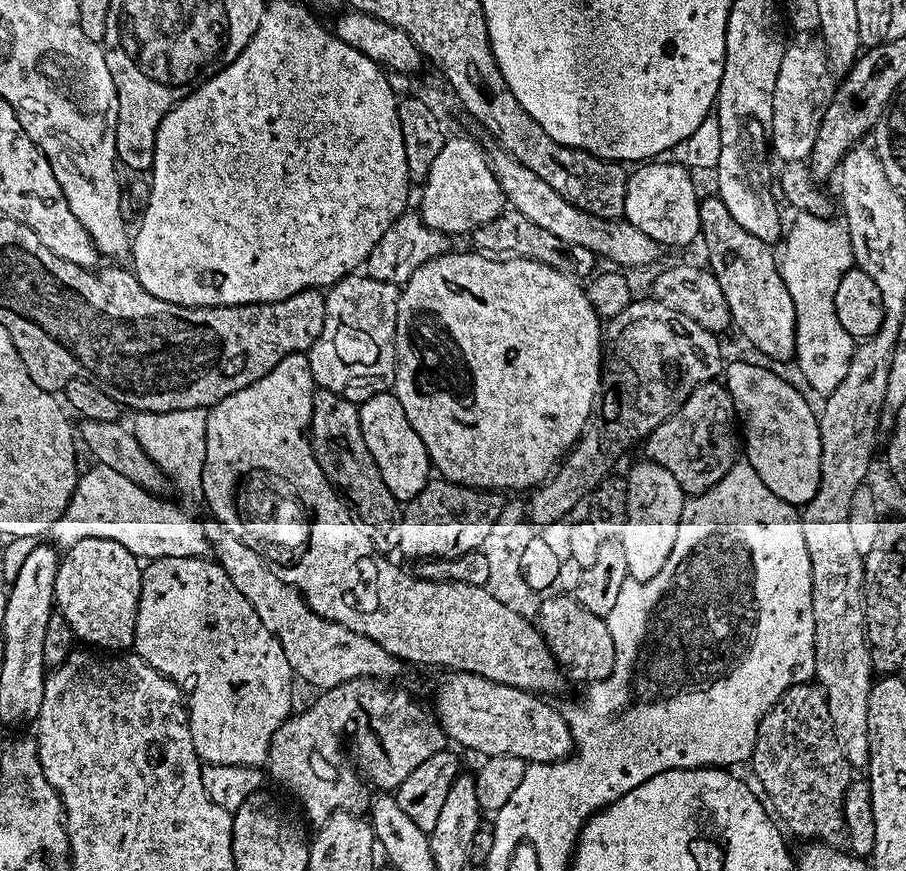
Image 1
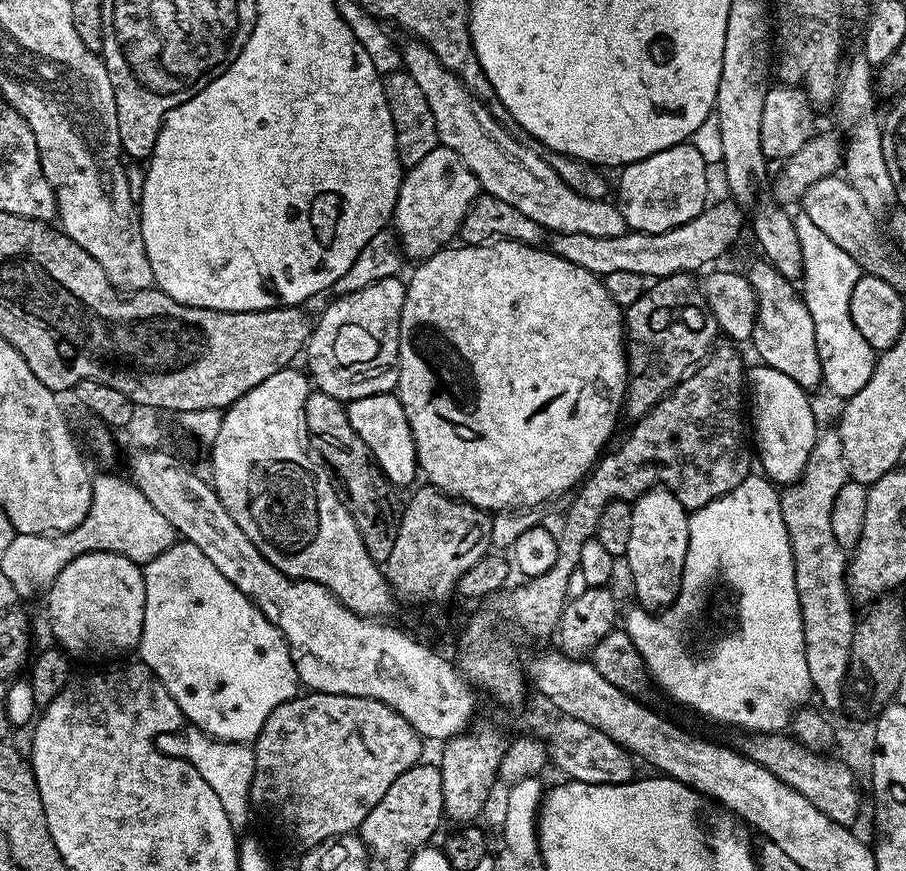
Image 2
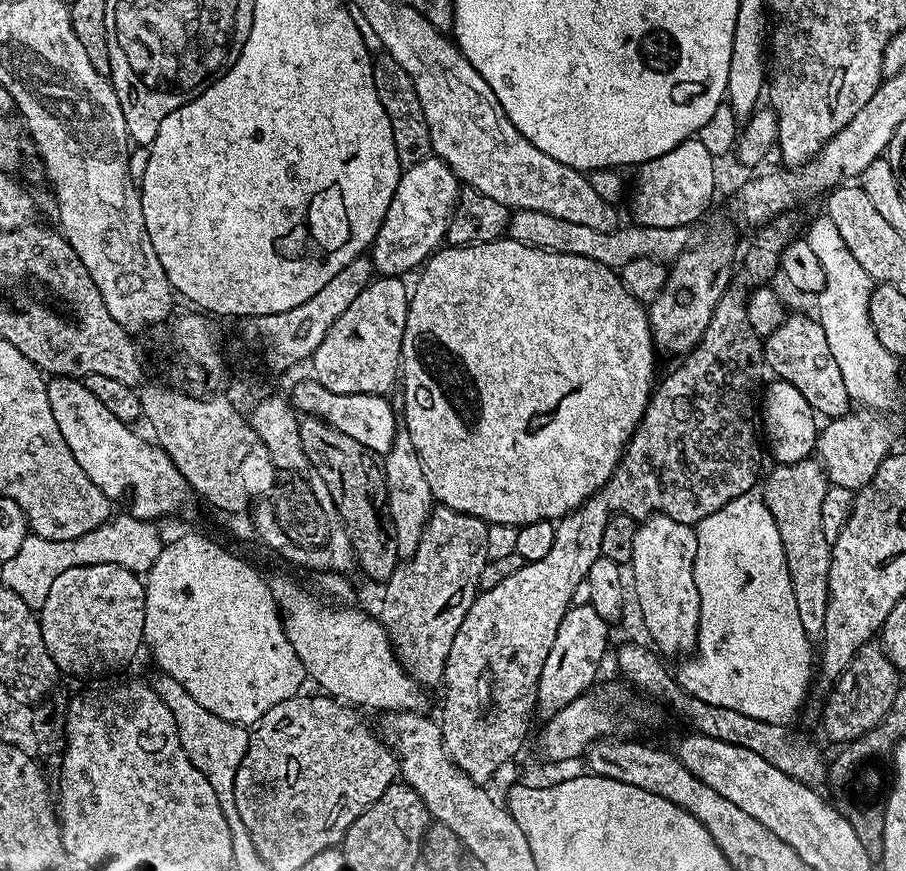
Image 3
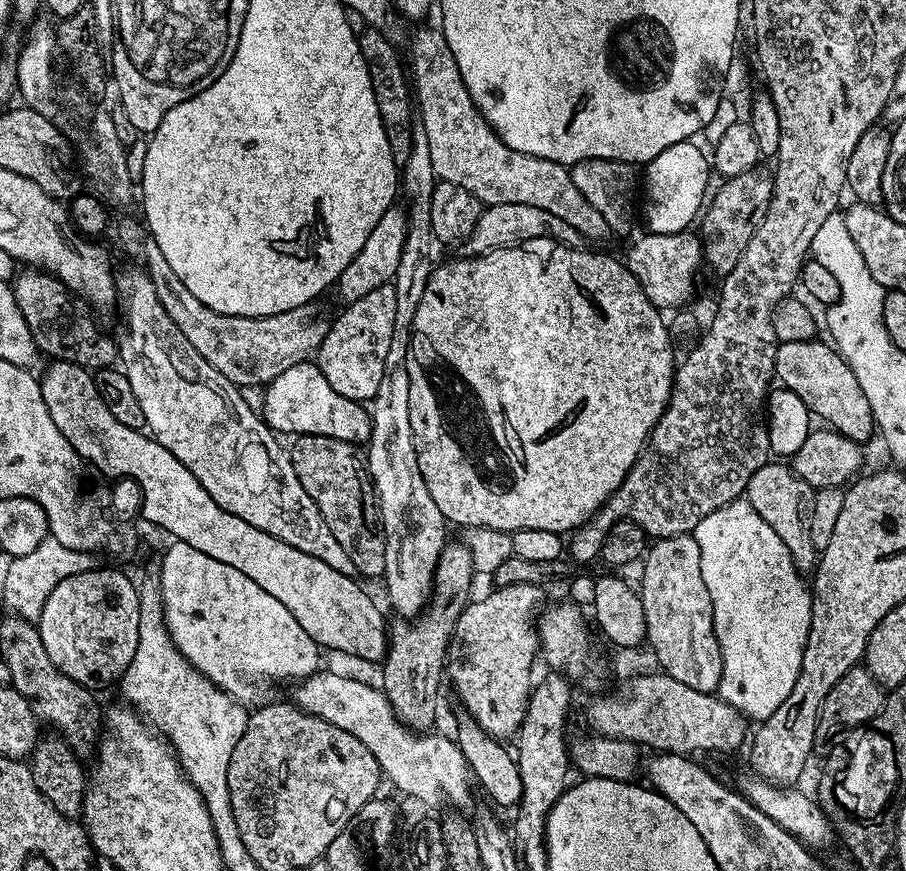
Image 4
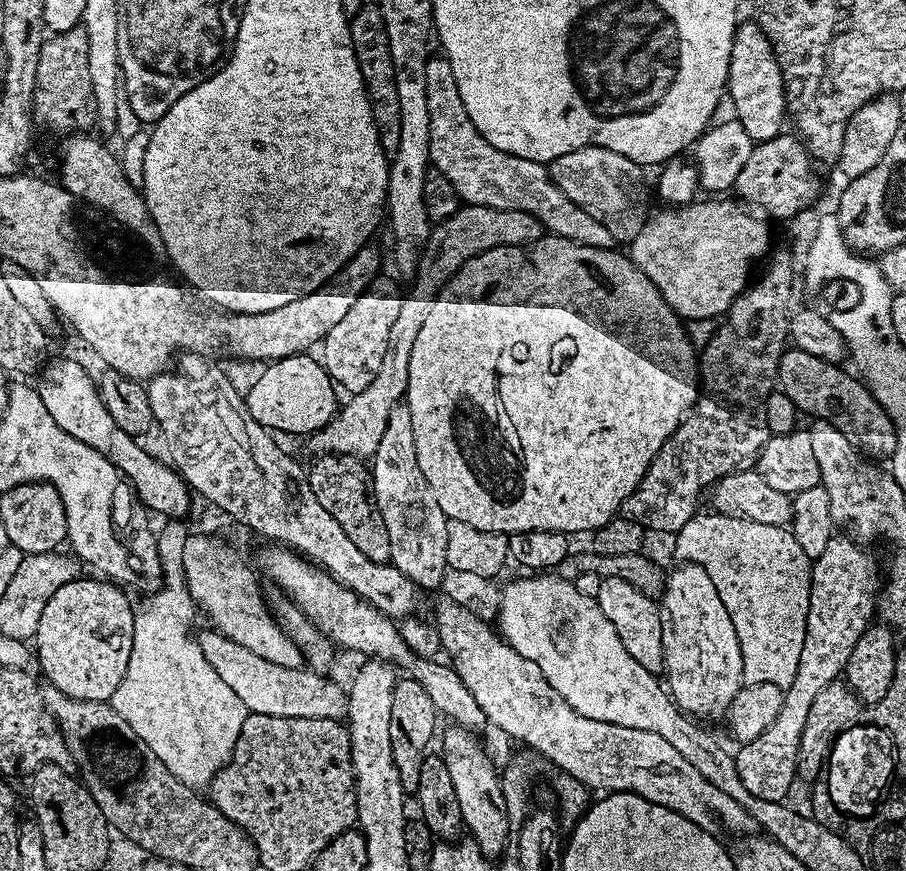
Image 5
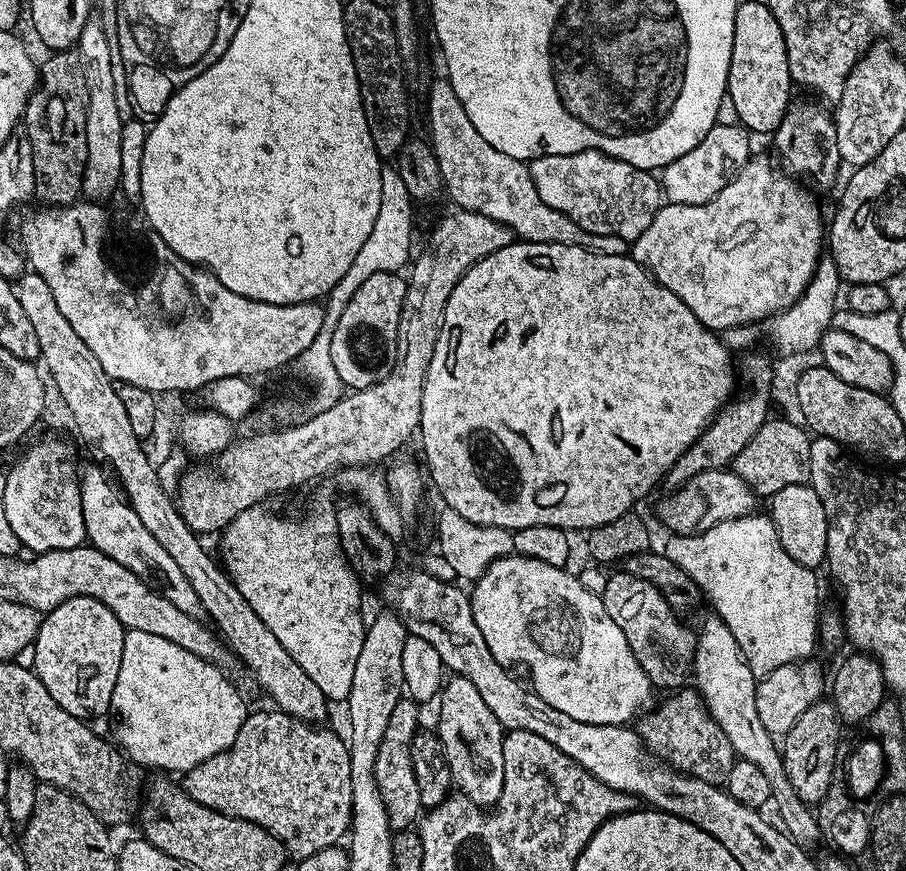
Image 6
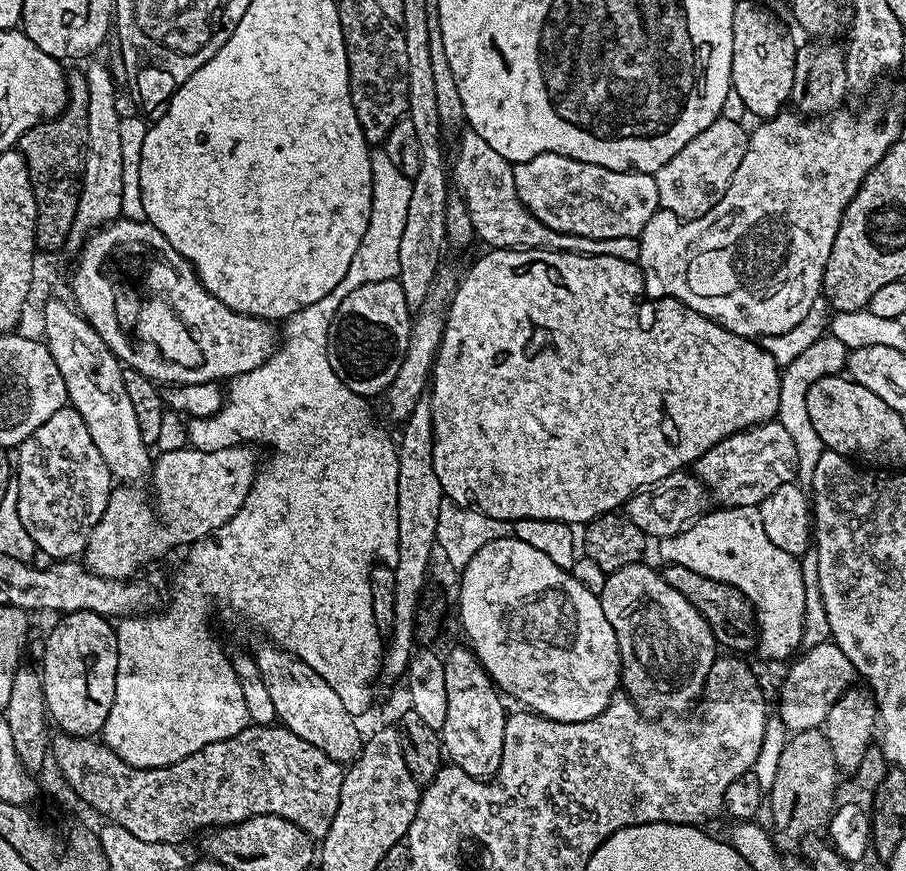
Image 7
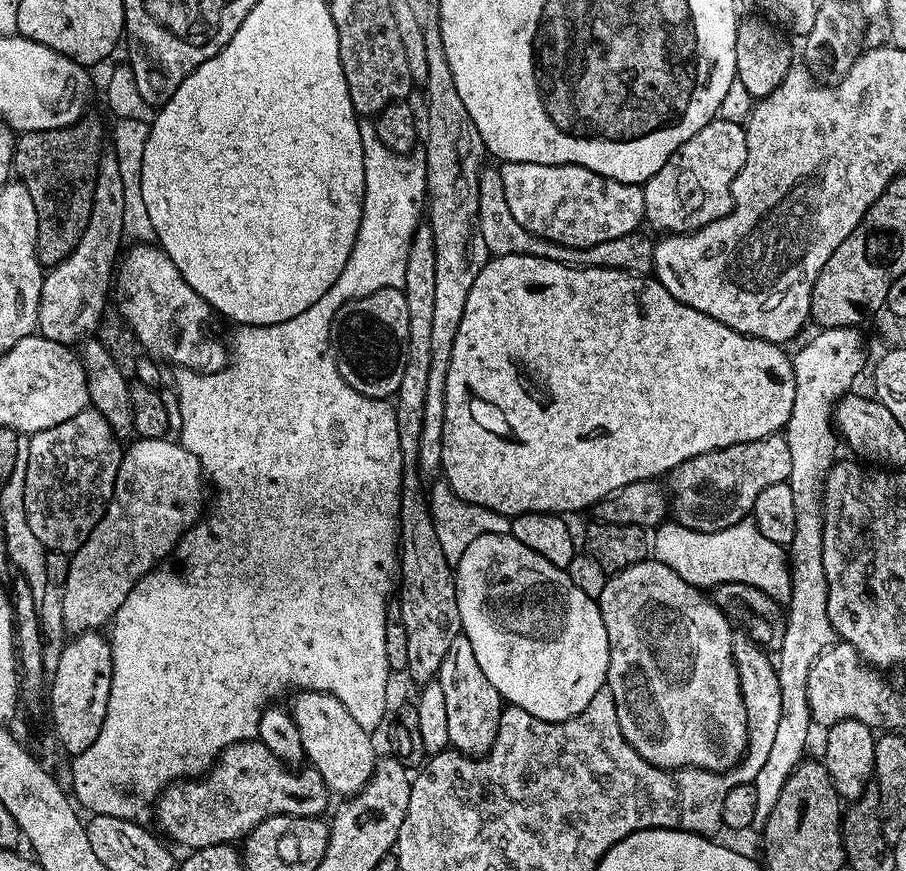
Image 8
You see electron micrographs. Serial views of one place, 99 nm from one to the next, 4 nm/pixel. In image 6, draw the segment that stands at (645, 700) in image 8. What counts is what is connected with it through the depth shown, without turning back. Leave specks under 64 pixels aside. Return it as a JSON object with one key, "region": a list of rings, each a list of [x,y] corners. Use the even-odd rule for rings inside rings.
{"region":[[[623,570],[613,571],[609,575],[602,599],[606,606],[606,614],[610,614],[610,618],[614,618],[614,622],[618,622],[622,634],[626,634],[626,642],[630,642],[630,650],[634,652],[634,658],[638,660],[638,666],[642,666],[642,670],[650,678],[652,685],[657,689],[679,689],[683,685],[680,683],[686,678],[689,679],[692,670],[692,659],[696,653],[696,636],[693,629],[691,632],[680,621],[683,619],[678,615],[676,609],[668,605],[664,595],[654,586],[650,586],[650,582],[642,582],[642,578],[634,578]]]}

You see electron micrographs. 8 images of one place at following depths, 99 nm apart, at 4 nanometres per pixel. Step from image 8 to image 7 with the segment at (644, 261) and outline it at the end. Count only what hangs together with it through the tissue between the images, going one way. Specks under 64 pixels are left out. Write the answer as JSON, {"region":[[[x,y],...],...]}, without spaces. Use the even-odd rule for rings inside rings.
{"region":[[[464,130],[459,133],[460,141],[456,144],[456,161],[451,161],[450,176],[461,188],[462,199],[470,214],[472,231],[493,248],[537,248],[538,250],[554,250],[555,252],[577,252],[583,256],[609,256],[633,262],[640,259],[640,242],[635,236],[630,238],[582,238],[574,234],[562,234],[542,226],[530,210],[518,198],[518,190],[514,186],[512,164],[498,150],[492,149],[490,142],[477,132]]]}

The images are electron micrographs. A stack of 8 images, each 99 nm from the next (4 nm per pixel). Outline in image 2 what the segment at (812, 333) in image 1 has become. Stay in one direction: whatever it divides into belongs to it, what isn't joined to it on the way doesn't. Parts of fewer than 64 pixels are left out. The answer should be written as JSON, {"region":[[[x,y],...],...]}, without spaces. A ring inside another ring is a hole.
{"region":[[[797,215],[794,223],[804,263],[802,295],[804,305],[810,310],[810,318],[814,318],[814,338],[824,375],[822,384],[834,395],[847,398],[858,394],[862,386],[866,386],[878,359],[870,342],[858,334],[858,326],[854,326],[850,318],[850,294],[860,281],[862,269],[854,258],[850,258],[850,254],[846,254],[846,250],[830,242],[830,238],[826,238],[826,234],[818,230],[808,216]]]}

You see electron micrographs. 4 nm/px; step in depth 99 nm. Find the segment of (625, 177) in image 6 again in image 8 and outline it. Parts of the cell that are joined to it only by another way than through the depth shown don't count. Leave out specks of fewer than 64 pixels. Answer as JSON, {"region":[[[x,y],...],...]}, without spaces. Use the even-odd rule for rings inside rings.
{"region":[[[504,162],[498,171],[514,222],[530,234],[564,248],[598,246],[598,242],[610,242],[610,238],[637,231],[645,223],[641,185],[618,182],[577,164]]]}

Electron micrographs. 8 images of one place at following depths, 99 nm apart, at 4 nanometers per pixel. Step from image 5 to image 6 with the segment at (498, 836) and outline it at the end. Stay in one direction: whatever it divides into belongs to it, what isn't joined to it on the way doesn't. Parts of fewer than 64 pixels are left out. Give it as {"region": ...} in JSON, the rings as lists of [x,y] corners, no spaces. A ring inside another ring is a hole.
{"region":[[[449,675],[443,681],[440,704],[440,728],[438,735],[446,750],[446,762],[450,762],[452,783],[459,795],[466,797],[482,809],[491,809],[500,801],[504,785],[504,738],[506,729],[494,718],[490,706],[465,676]]]}

